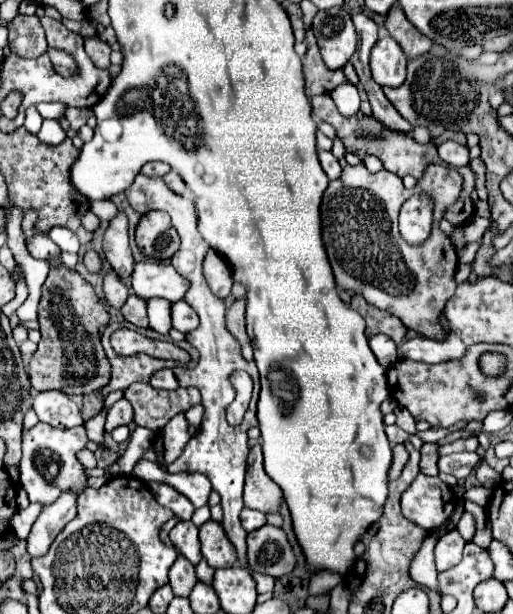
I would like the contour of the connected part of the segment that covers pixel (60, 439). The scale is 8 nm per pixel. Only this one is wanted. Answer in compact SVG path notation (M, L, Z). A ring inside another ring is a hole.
M38 423L22 433L22 461L20 461L20 485L28 493L30 501L40 501L42 505L54 503L58 495L66 489L84 491L86 475L84 467L76 459L76 451L84 449L88 443L84 425L72 429L56 429L46 423Z

